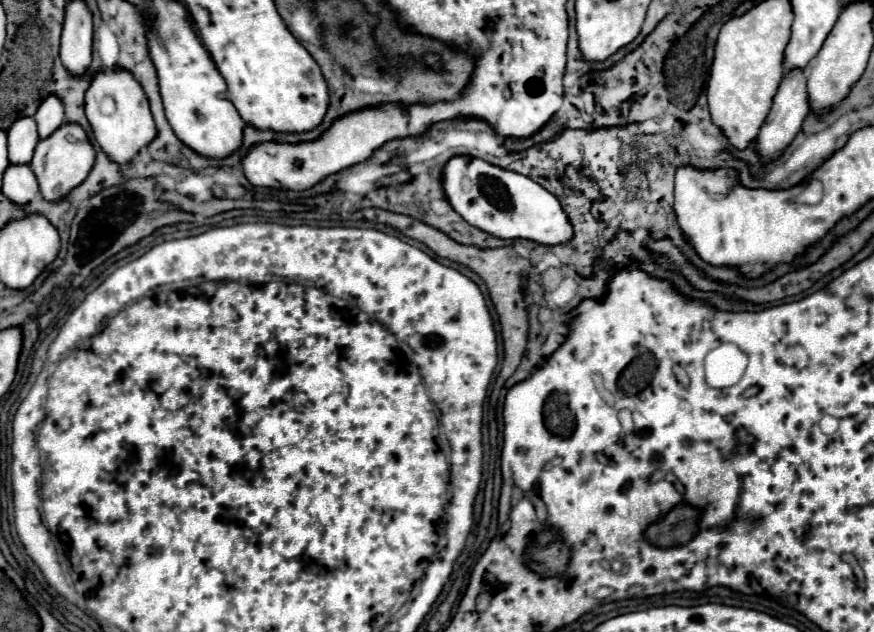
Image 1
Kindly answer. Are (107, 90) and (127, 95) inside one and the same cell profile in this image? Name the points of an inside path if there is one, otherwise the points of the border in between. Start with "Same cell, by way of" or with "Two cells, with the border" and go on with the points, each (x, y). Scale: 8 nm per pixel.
Same cell, by way of (118, 88)

